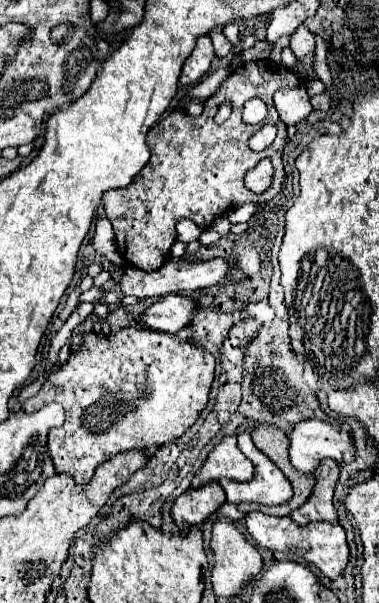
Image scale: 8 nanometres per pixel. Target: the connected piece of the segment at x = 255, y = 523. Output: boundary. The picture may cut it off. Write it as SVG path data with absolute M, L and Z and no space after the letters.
M250 512L250 514L246 514L244 520L246 520L246 528L248 528L250 536L260 546L282 552L282 554L298 554L304 560L308 560L310 564L314 564L330 580L340 576L348 564L346 534L338 522L312 522L312 524L300 526L290 516L276 518L276 516L266 516L262 512Z

